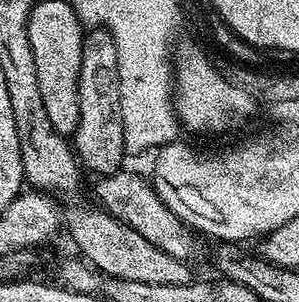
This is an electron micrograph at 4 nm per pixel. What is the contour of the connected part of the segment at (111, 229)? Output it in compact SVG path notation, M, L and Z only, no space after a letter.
M101 207L78 208L70 216L70 236L78 243L83 257L99 272L113 276L115 280L131 280L132 282L152 282L160 286L180 286L191 283L191 265L184 260L172 258L172 254L164 254L164 250L156 250L144 234L121 224L117 218Z

